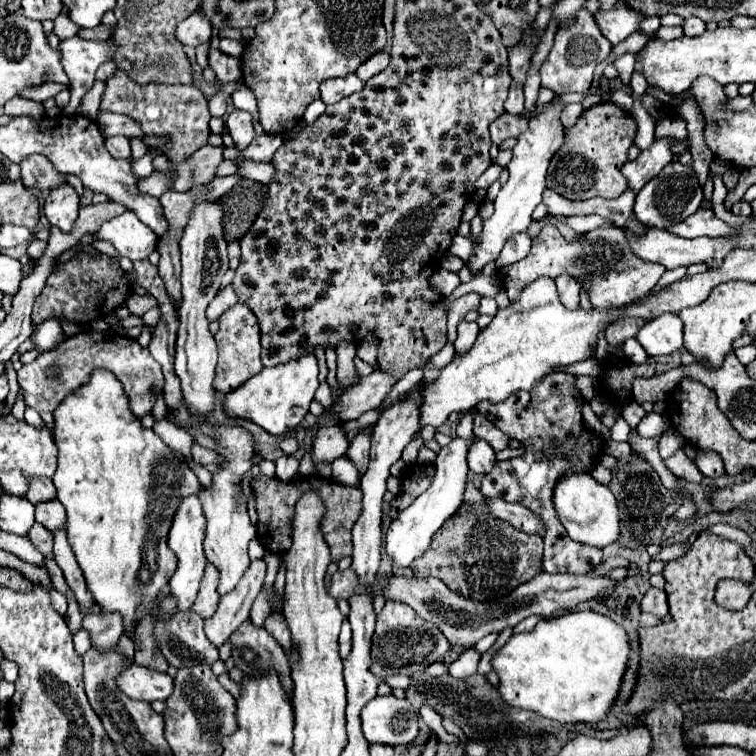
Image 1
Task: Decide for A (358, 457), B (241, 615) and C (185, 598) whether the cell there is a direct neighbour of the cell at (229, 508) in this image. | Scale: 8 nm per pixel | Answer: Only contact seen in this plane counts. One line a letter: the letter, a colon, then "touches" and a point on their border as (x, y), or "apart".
A: apart
B: touches (238, 581)
C: touches (205, 527)

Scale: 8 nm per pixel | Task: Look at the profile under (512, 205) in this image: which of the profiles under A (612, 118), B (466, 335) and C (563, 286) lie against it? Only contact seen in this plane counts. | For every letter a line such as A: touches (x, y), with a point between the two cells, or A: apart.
A: touches (552, 157)
B: apart
C: apart

